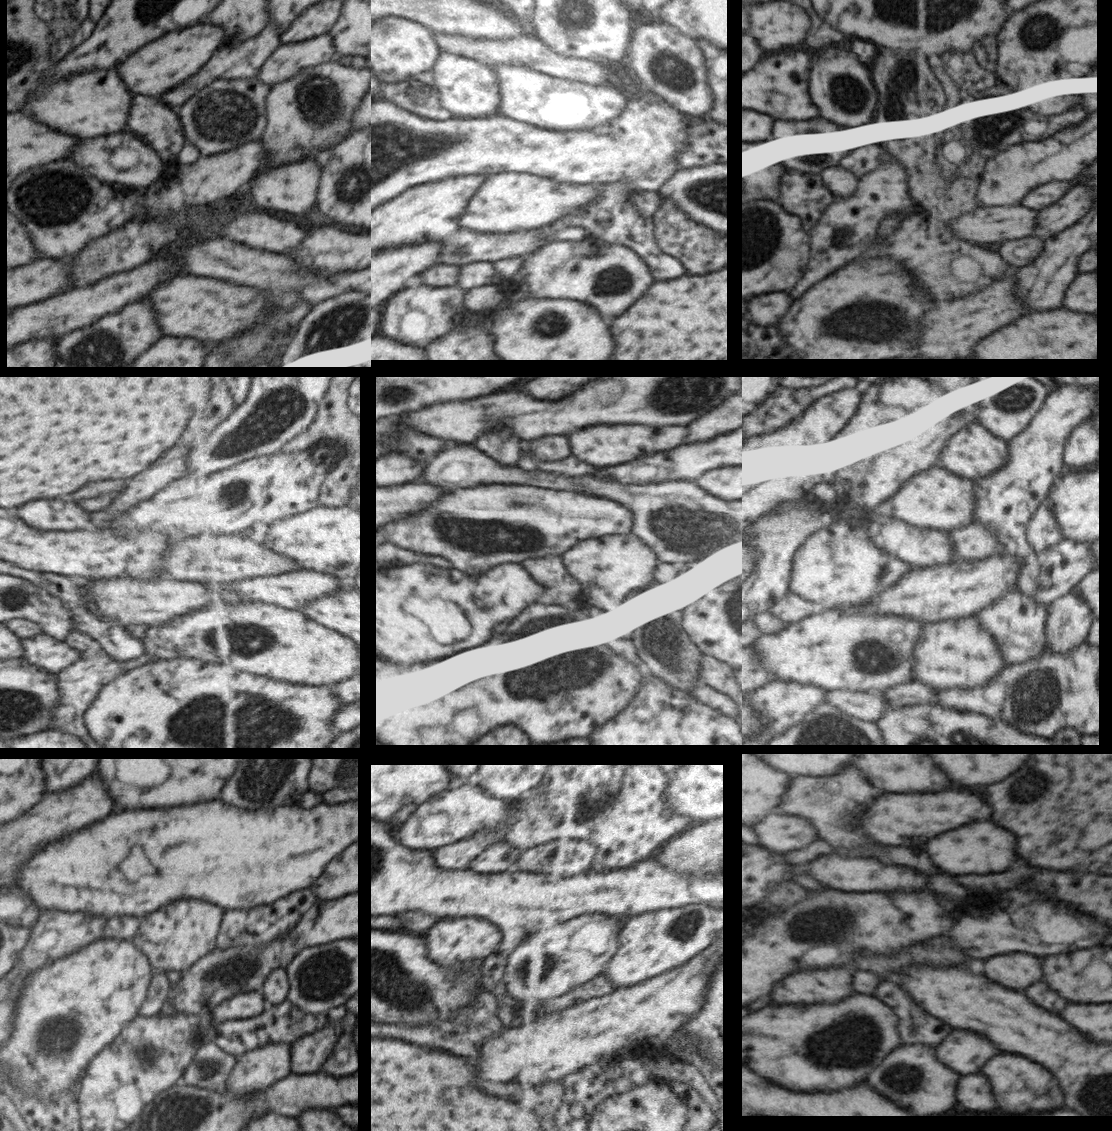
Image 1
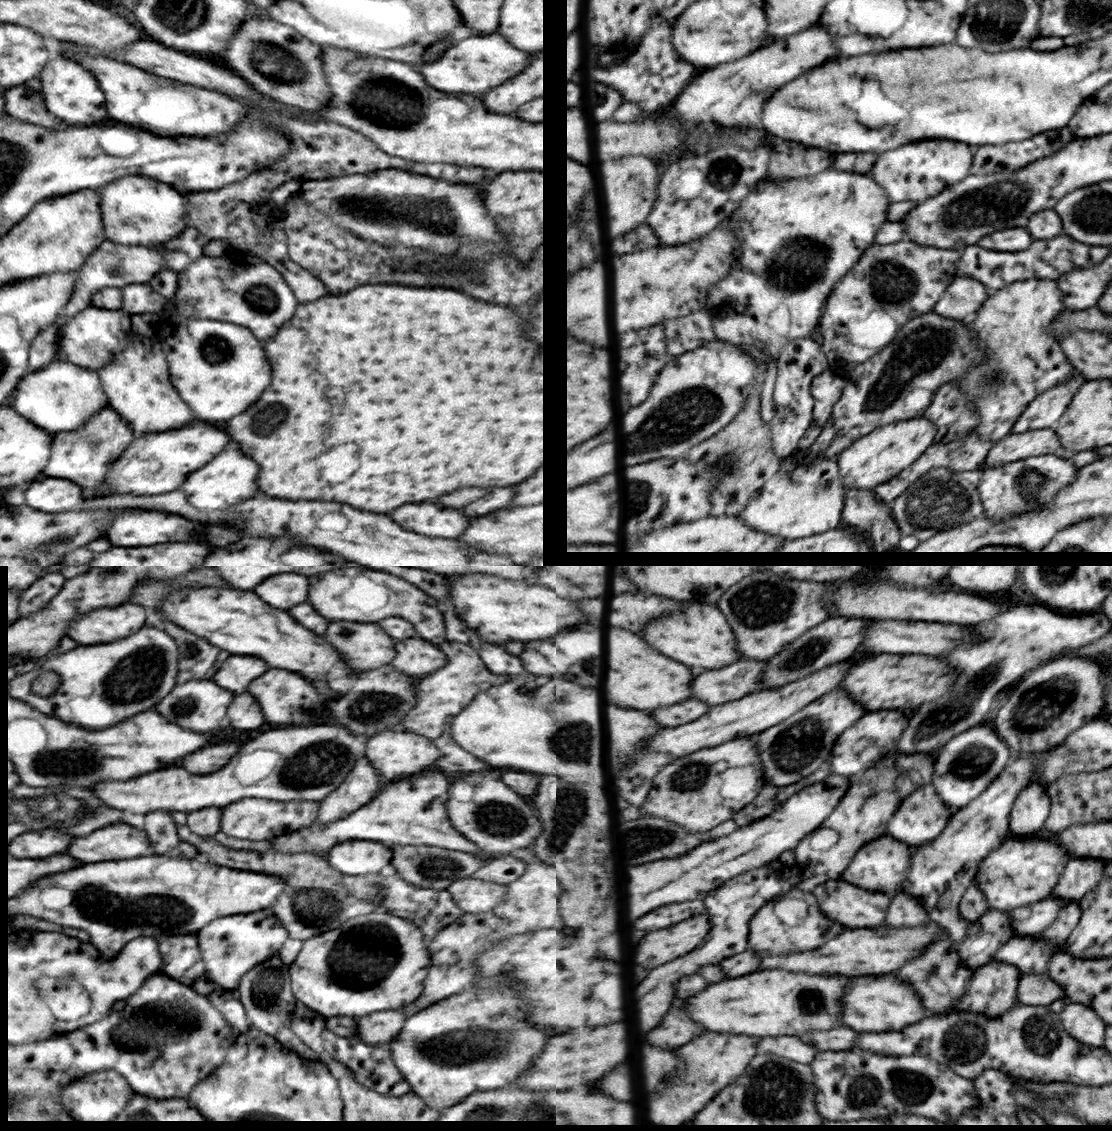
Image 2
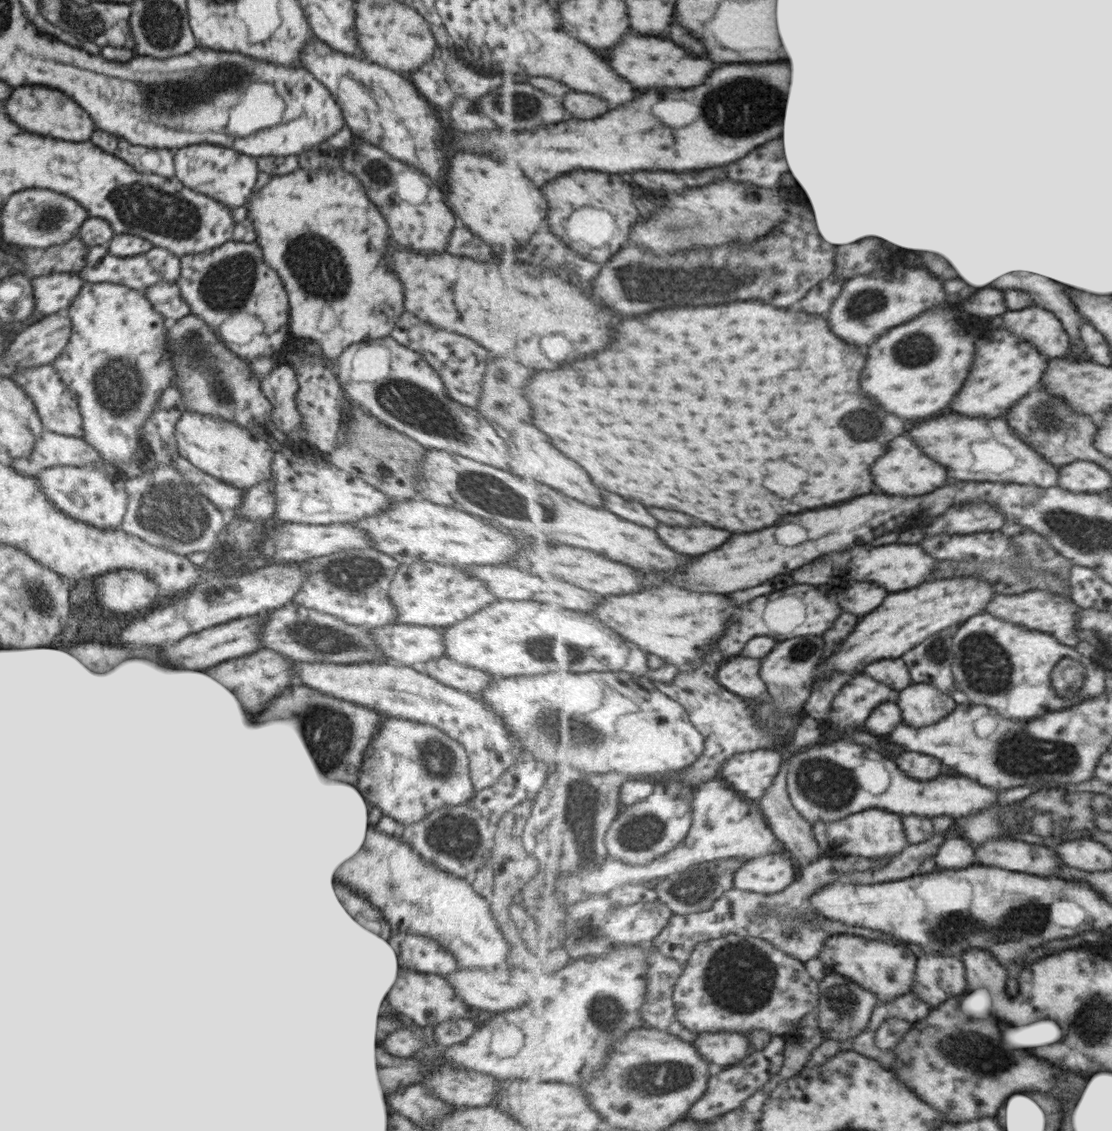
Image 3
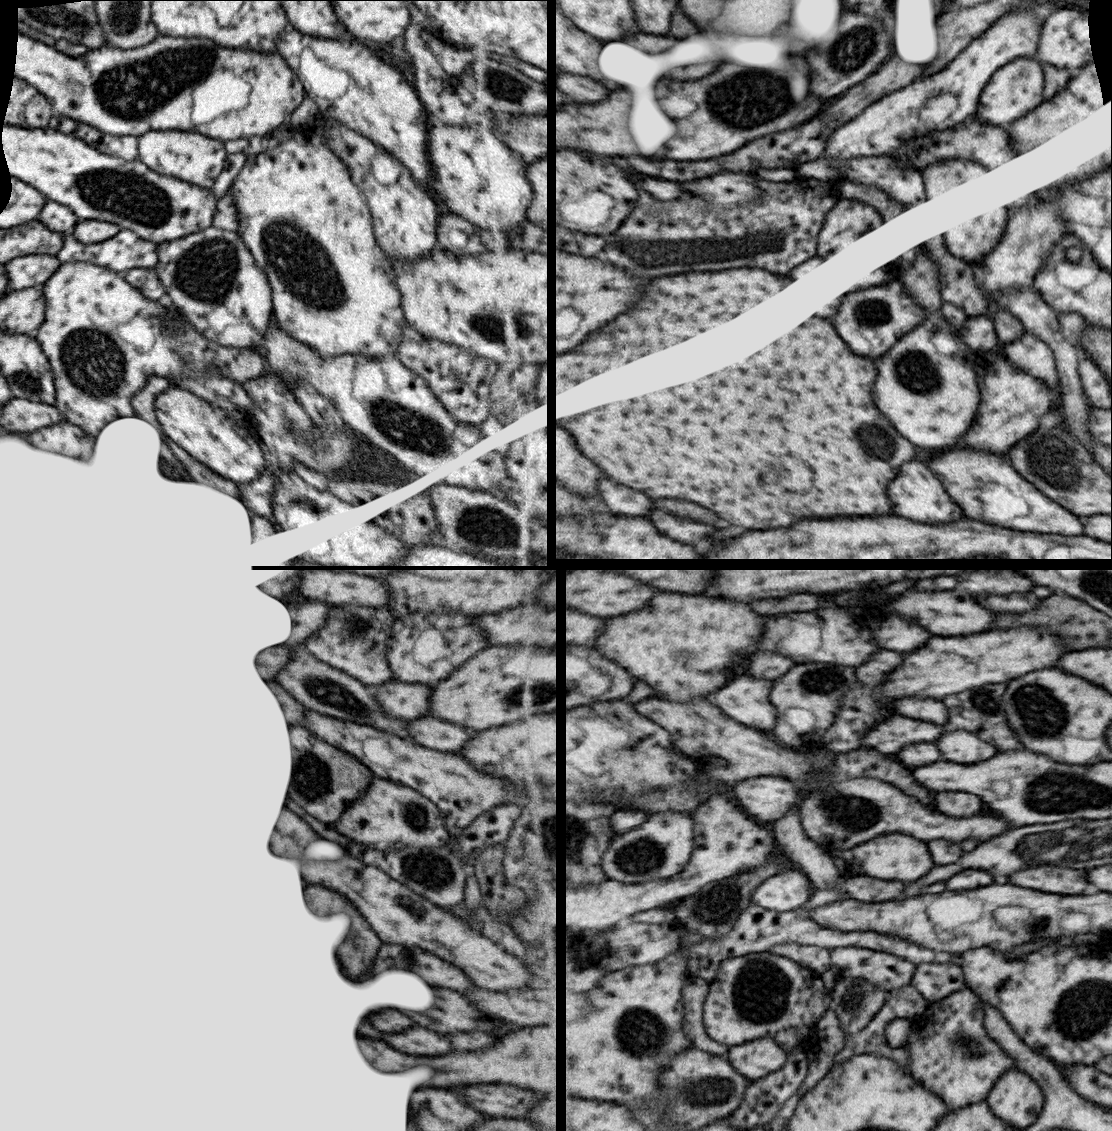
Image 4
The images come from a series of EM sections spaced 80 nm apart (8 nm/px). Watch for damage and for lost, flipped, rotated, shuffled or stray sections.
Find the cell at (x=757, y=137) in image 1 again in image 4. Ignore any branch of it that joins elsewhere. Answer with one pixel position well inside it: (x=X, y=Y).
(x=790, y=891)

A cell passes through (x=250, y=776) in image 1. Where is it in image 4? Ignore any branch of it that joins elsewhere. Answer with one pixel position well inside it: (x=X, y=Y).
(x=124, y=11)

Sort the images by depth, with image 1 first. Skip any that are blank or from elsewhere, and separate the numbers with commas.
1, 2, 3, 4

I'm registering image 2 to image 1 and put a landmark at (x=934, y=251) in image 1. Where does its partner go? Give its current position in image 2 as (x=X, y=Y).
(x=579, y=971)

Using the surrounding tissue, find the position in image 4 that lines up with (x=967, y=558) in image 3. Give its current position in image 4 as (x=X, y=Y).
(x=1010, y=615)

